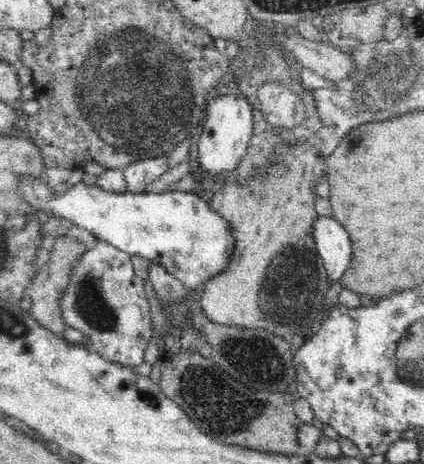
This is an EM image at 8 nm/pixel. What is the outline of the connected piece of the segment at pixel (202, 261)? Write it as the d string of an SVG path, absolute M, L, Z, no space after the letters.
M32 176L18 177L18 181L20 181L18 191L22 199L37 211L46 211L46 213L49 211L54 217L68 219L80 229L89 231L99 240L108 242L131 256L139 255L148 262L158 262L173 277L182 281L189 291L196 289L202 291L203 285L226 269L230 263L236 239L230 235L227 221L208 206L200 195L174 190L160 194L154 194L151 191L114 193L102 189L97 183L88 185L82 181L70 187L65 193L56 195L50 191L46 176L44 180Z

